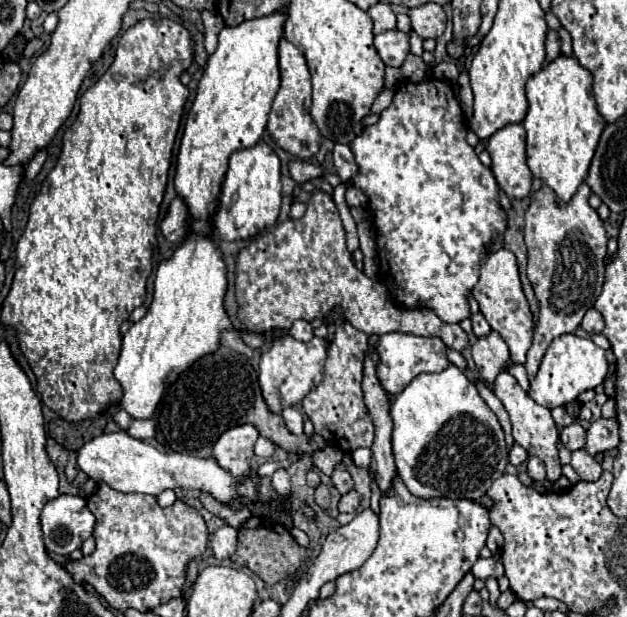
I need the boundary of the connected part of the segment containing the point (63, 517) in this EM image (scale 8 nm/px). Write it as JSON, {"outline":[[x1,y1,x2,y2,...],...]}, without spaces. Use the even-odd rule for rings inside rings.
{"outline":[[61,494,53,500,49,500,41,512,41,526,43,526,43,540,51,554,69,556,73,550,81,548,81,544,93,534,95,528,95,516,87,508,87,500,83,496,73,494]]}

